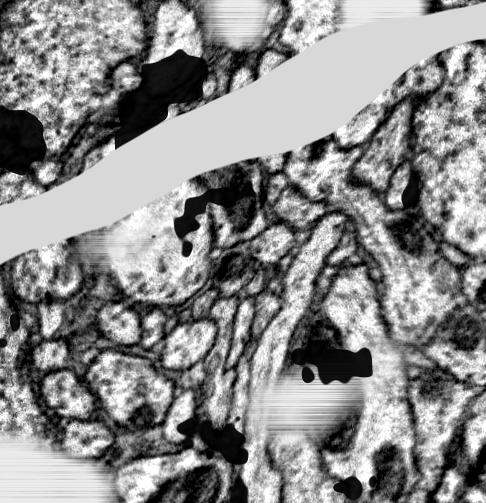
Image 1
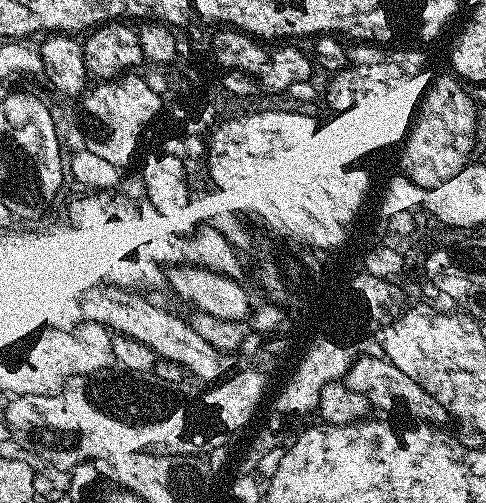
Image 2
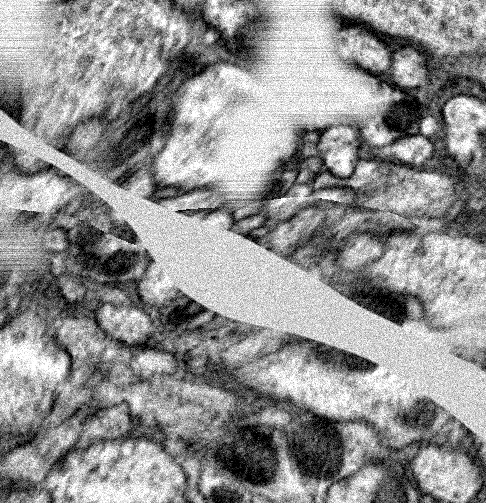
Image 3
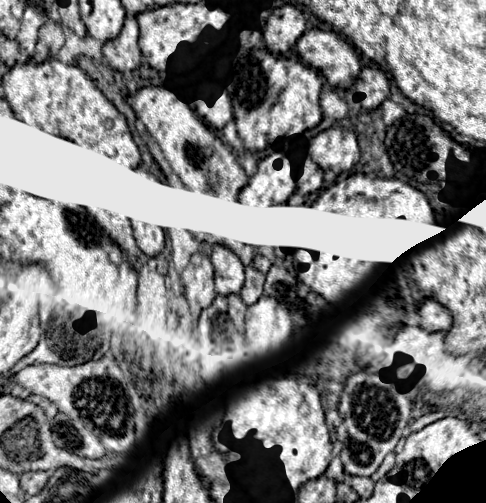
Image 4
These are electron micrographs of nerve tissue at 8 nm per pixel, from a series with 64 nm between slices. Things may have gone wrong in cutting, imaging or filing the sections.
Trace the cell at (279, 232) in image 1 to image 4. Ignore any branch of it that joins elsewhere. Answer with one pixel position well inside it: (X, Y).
(267, 329)

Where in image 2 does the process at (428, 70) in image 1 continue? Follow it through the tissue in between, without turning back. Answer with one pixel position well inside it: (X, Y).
(444, 355)

